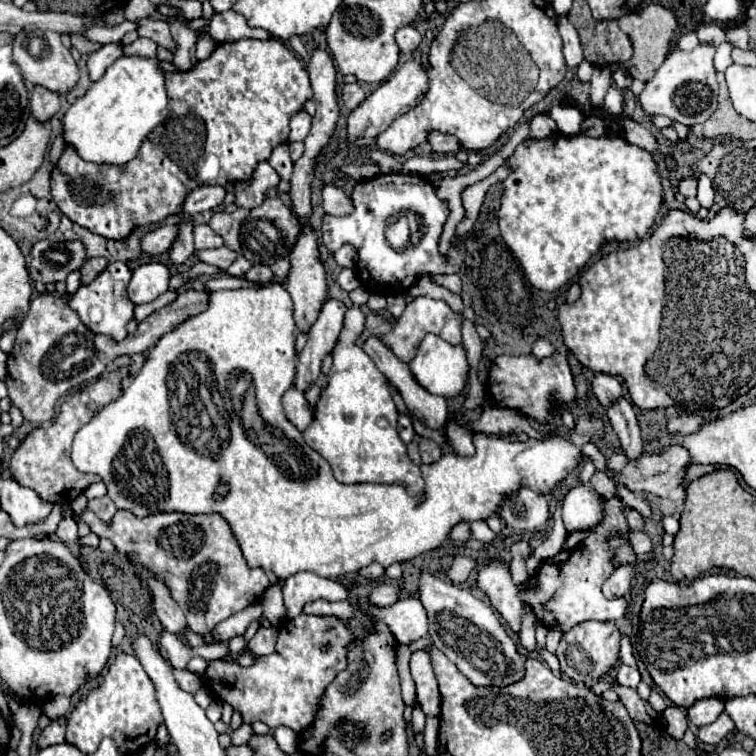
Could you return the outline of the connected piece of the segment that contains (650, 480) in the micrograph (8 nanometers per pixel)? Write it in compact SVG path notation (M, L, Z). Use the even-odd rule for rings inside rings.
M585 445L585 453L589 453L589 457L593 459L595 467L599 471L603 471L613 481L615 487L617 485L625 485L633 493L649 491L649 493L655 493L659 497L667 497L667 493L671 489L675 489L675 487L679 487L683 483L685 467L689 465L689 453L683 447L677 447L677 445L671 445L665 453L659 453L659 455L643 455L641 459L627 463L617 475L607 467L607 457L603 453L599 453L599 447L597 445Z

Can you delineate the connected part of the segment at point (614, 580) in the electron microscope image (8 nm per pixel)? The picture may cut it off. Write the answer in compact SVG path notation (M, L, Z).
M623 565L617 567L611 577L603 583L603 595L607 599L615 599L615 597L623 597L629 589L631 589L631 579L633 579L633 567L631 565Z

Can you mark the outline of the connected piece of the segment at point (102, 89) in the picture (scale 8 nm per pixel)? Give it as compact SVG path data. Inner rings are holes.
M121 55L105 73L105 77L91 85L65 113L65 141L93 163L123 165L131 161L141 141L161 125L169 115L169 99L165 93L165 71L159 67L159 57Z

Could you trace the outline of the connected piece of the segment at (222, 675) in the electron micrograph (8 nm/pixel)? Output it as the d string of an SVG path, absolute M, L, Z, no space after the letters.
M301 613L295 619L285 619L285 623L279 627L279 639L275 645L275 651L267 657L257 657L257 663L251 667L241 667L237 663L225 663L221 659L211 661L207 667L205 681L213 695L225 703L231 703L235 711L241 711L245 723L255 723L263 721L269 727L279 727L287 725L295 729L297 733L303 733L307 727L315 723L319 701L329 687L329 683L337 677L339 671L345 669L347 657L345 657L345 647L349 641L353 641L353 633L345 627L345 623L337 617L317 617L317 615L305 615Z

